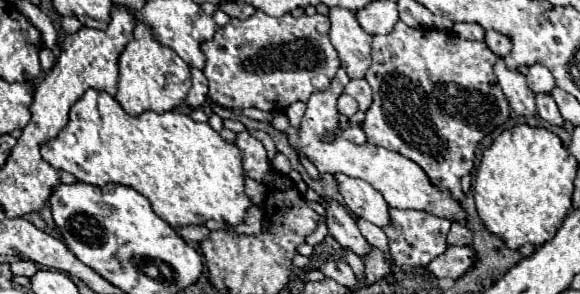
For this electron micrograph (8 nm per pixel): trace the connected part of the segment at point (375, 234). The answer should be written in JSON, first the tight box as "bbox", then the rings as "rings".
{"bbox":[356,216,395,267],"rings":[[[360,216],[356,218],[356,224],[358,224],[358,228],[360,228],[360,232],[364,234],[366,240],[368,240],[371,245],[380,249],[387,258],[387,261],[392,265],[392,267],[395,267],[389,253],[388,240],[384,230],[380,230],[378,226],[374,226],[372,222],[366,222],[366,220],[362,220]]]}

